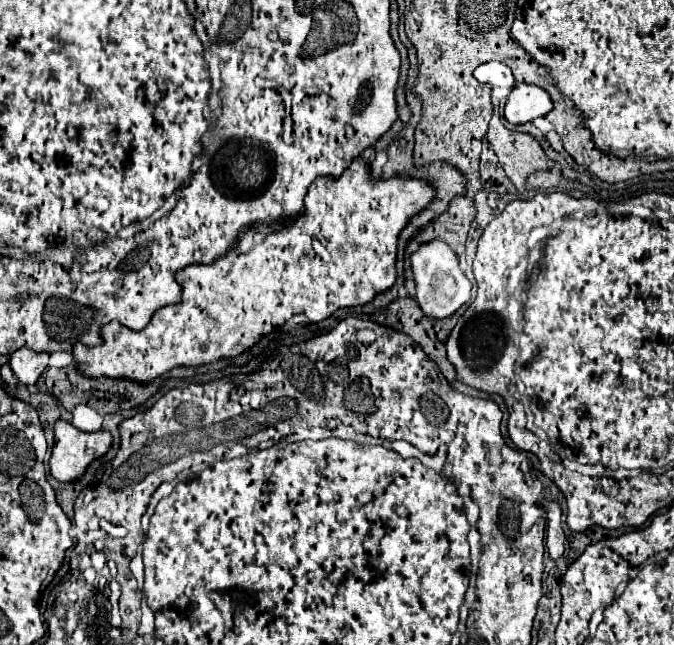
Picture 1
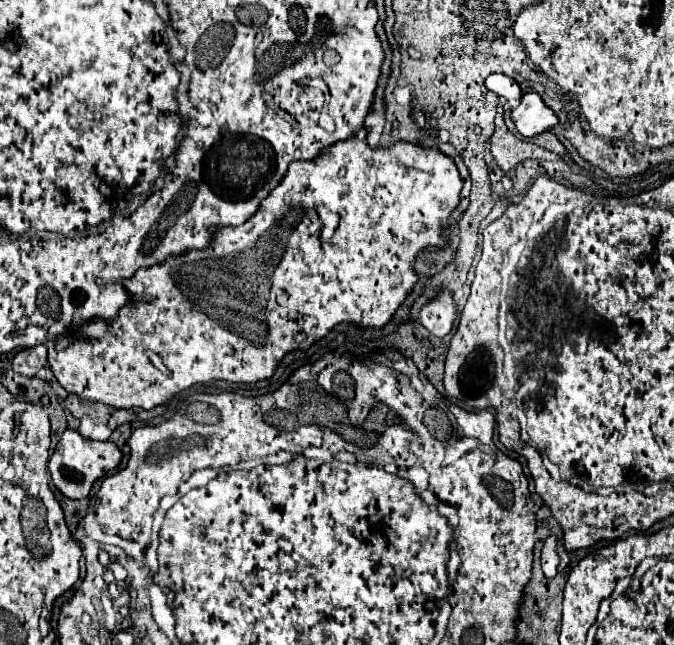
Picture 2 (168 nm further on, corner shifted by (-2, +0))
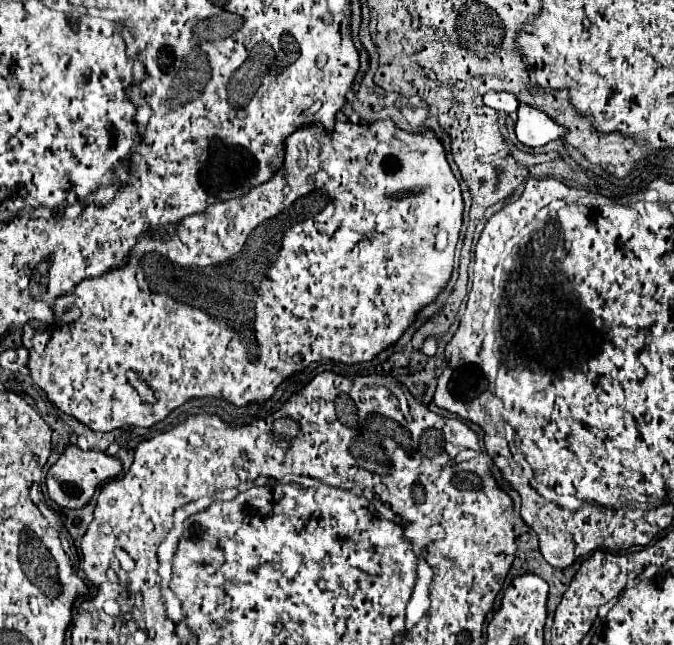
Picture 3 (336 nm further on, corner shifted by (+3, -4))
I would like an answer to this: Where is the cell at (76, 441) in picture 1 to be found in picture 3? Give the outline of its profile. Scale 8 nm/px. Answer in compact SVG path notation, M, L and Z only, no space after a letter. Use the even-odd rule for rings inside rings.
M68 444L54 466L50 466L46 474L48 496L64 508L82 508L94 494L96 486L104 480L110 480L122 472L122 462L116 456L108 456L106 452L98 450L80 450L74 444Z

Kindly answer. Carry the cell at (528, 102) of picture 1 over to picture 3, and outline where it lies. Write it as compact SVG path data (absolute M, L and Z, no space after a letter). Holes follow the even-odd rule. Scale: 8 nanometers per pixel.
M528 104L518 106L518 120L516 120L516 138L524 146L544 146L550 140L558 140L566 134L562 126L558 126L548 114L536 110Z

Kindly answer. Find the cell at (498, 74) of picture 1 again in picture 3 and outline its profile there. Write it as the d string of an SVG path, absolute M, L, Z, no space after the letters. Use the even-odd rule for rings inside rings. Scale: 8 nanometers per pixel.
M494 90L484 94L484 104L494 108L494 110L504 110L508 114L516 112L516 108L518 108L518 100L516 100L514 94L510 94L510 92L494 92Z

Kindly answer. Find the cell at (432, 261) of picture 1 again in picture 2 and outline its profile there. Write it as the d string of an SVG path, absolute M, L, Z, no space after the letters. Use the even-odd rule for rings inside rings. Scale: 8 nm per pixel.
M447 290L441 292L437 298L429 300L429 304L425 304L421 310L421 324L439 338L449 334L449 330L453 328L453 320L455 320L453 302L455 300L451 298L451 294Z

